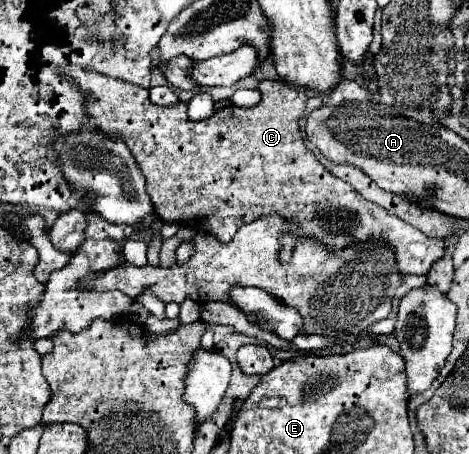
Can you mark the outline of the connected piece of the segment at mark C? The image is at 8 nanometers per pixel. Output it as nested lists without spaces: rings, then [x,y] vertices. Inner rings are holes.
[[[78,67],[66,69],[84,91],[90,91],[90,117],[96,119],[98,129],[104,133],[120,135],[130,149],[134,161],[138,163],[142,175],[146,177],[146,191],[152,199],[154,213],[164,223],[176,223],[192,227],[200,233],[214,235],[220,243],[230,243],[236,231],[260,219],[262,215],[276,213],[282,219],[296,225],[296,231],[286,231],[280,239],[280,261],[286,263],[292,257],[298,239],[312,239],[324,243],[328,251],[342,251],[354,243],[384,239],[392,247],[398,271],[402,275],[418,273],[426,275],[434,261],[444,253],[442,239],[430,239],[416,227],[404,223],[396,215],[390,215],[378,203],[372,203],[358,195],[358,191],[344,179],[332,175],[312,151],[306,149],[298,121],[306,109],[306,87],[296,87],[286,81],[266,81],[266,95],[252,109],[242,107],[224,107],[218,109],[212,117],[202,121],[190,121],[186,115],[186,103],[176,103],[170,107],[154,105],[148,99],[148,89],[130,85],[106,75],[92,71],[82,71]]]

